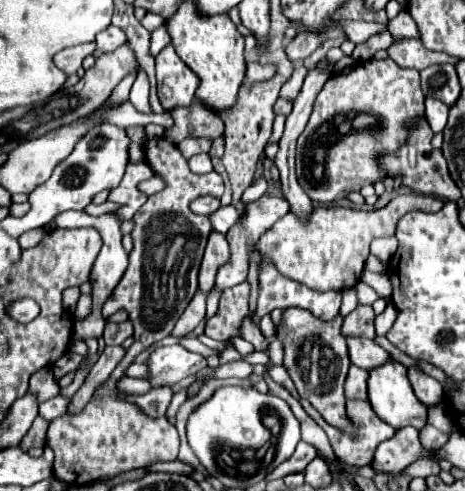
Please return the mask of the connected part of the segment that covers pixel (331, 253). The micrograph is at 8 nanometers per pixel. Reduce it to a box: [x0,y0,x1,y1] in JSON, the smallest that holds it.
[259,194,443,290]

